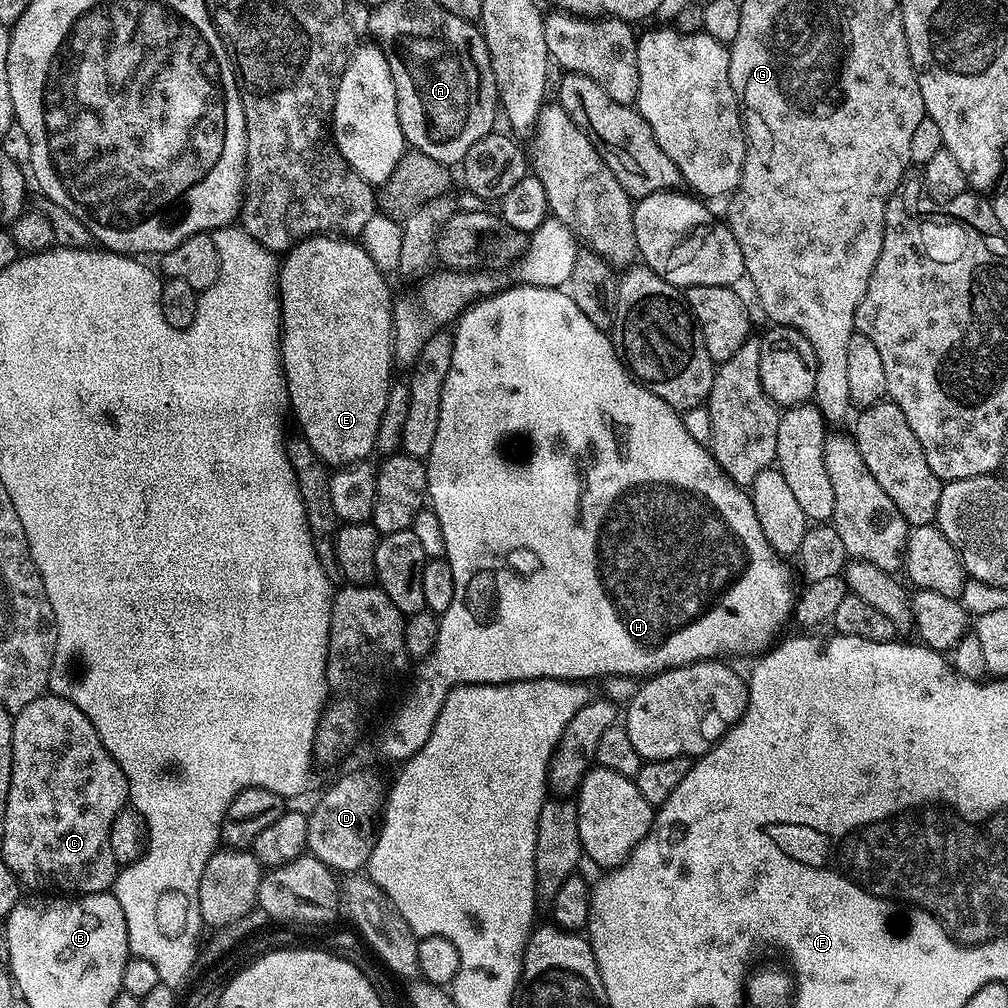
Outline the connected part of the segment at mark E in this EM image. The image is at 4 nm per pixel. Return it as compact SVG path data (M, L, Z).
M317 234L308 239L292 245L283 257L278 268L278 291L280 293L280 364L284 368L284 381L288 387L288 402L291 415L296 415L300 423L299 435L324 459L329 466L351 466L369 459L376 447L376 435L378 434L378 418L382 418L382 409L386 406L388 389L394 383L392 368L392 305L394 295L388 289L389 277L374 266L374 258L363 246L352 238L337 238L332 234Z

